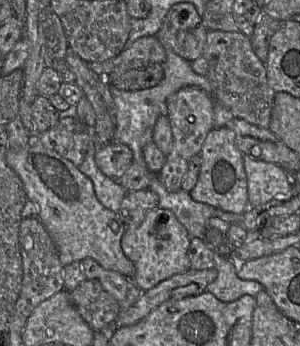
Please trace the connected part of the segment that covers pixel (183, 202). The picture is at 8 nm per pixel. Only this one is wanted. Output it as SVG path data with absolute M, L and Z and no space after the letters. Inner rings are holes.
M162 182L158 183L159 207L170 210L177 220L186 228L189 236L198 237L205 241L205 234L209 226L209 219L218 217L229 224L242 226L242 214L227 212L206 203L195 201L189 192L178 190L168 191Z

